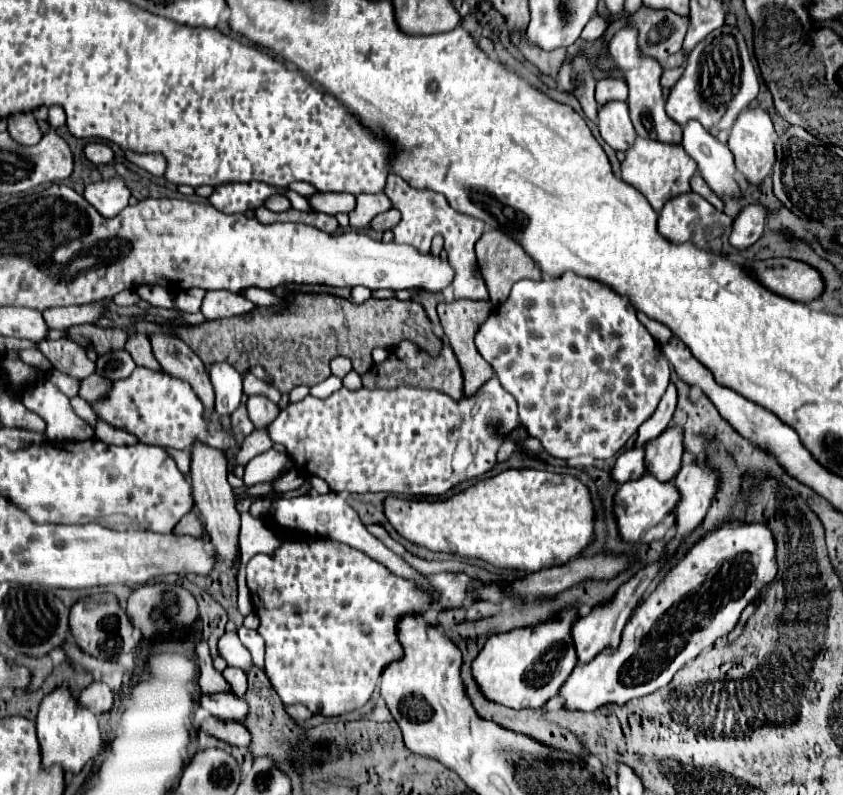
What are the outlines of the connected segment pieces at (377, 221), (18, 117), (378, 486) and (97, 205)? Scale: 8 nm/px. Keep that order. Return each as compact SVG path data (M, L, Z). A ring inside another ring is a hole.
M390 209L390 211L386 211L386 213L376 215L376 217L372 219L372 225L370 225L370 227L372 227L374 231L384 233L384 231L392 229L398 221L400 221L400 213L398 213L398 209Z
M16 113L8 117L8 133L20 145L34 145L42 139L42 133L32 113Z
M496 377L486 381L472 397L454 401L446 393L418 387L396 389L340 389L328 399L308 395L300 403L290 403L270 423L268 433L274 443L282 443L300 475L324 479L332 491L342 493L390 493L390 495L432 495L440 497L458 483L482 477L498 463L496 453L510 433L518 429L516 401L502 389Z
M122 177L90 183L86 185L82 195L106 219L116 217L128 205L128 199L130 199L130 191L124 185Z

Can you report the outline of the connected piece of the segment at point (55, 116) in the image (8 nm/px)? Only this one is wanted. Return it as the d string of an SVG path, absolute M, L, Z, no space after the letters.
M58 105L50 107L50 111L48 111L48 123L50 123L50 127L54 127L54 129L66 125L66 113L64 113L64 109L58 107Z

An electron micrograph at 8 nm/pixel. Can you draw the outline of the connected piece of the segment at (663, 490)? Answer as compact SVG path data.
M646 473L636 481L624 483L614 497L614 503L616 503L614 509L616 509L622 539L630 543L652 543L656 539L662 539L676 523L674 509L678 501L680 501L680 495L678 495L678 489L674 487L674 481L660 483L658 479L654 479L654 475Z

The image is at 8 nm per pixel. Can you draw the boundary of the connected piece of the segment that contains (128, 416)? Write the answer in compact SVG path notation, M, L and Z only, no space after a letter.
M136 367L130 377L114 381L110 391L102 399L90 403L90 407L94 409L98 419L116 429L132 433L138 443L158 445L164 449L192 449L192 445L200 441L204 445L220 449L224 455L230 449L240 449L240 443L230 431L222 429L222 423L216 415L212 415L210 419L204 417L204 405L192 391L192 387L186 381L164 371Z

